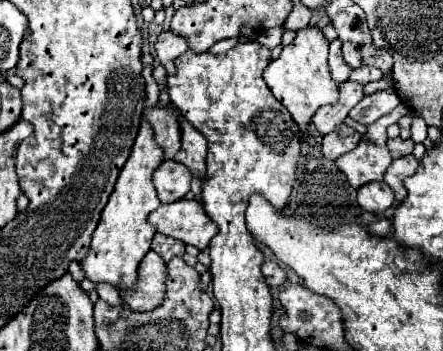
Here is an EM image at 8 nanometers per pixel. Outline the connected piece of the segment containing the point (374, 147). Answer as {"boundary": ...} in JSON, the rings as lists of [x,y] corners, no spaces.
{"boundary":[[[404,102],[398,104],[390,114],[382,116],[380,120],[376,120],[366,128],[366,134],[362,136],[360,144],[354,150],[350,150],[348,154],[336,160],[338,168],[346,174],[348,182],[354,188],[360,188],[374,180],[380,182],[384,178],[386,168],[392,164],[392,156],[386,146],[386,140],[388,140],[386,128],[398,122],[408,112],[410,108]]]}

